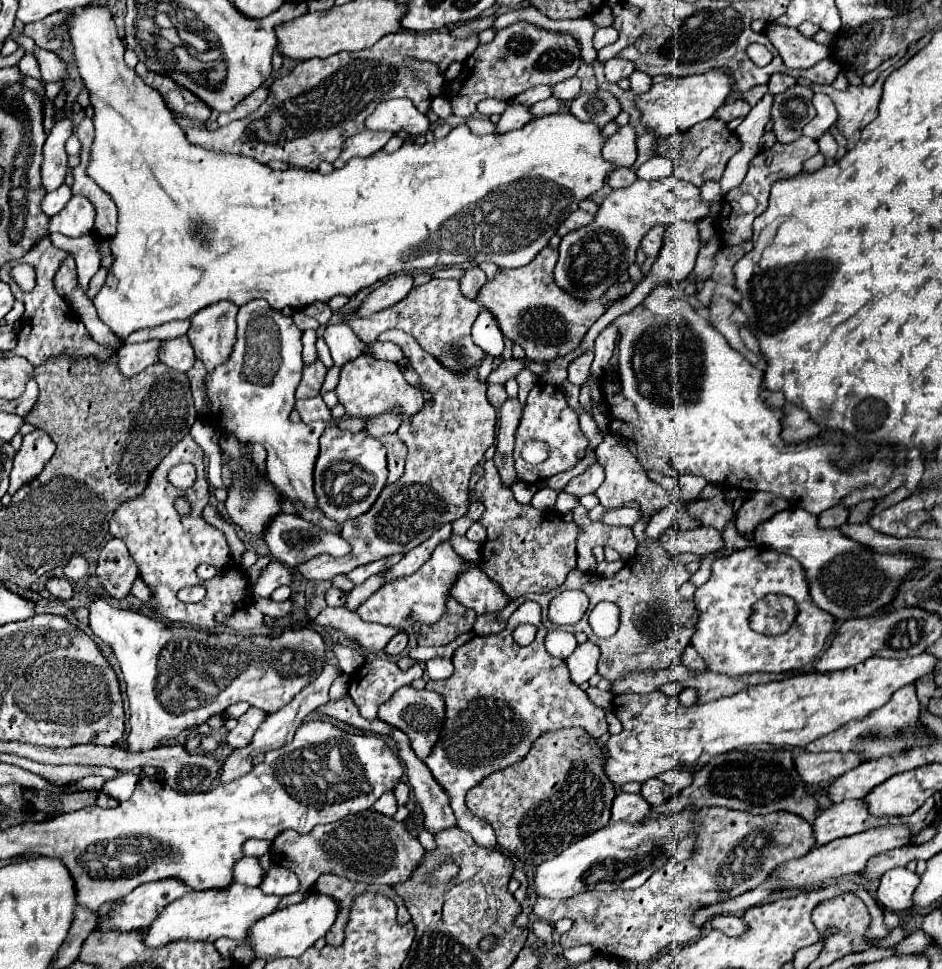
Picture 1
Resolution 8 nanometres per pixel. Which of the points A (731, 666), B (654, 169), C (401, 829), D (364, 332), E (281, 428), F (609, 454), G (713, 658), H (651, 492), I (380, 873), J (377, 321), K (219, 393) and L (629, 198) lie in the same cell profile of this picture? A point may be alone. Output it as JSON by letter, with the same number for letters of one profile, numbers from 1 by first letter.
{"A":1,"B":2,"C":3,"D":4,"E":5,"F":6,"G":1,"H":6,"I":3,"J":4,"K":5,"L":7}

